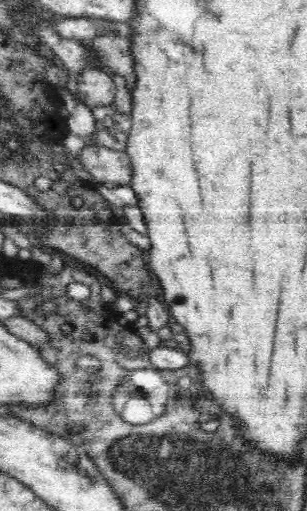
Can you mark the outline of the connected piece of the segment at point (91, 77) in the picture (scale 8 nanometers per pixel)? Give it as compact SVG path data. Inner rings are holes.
M85 68L78 77L78 97L86 106L97 107L112 104L116 91L111 74L105 68Z

